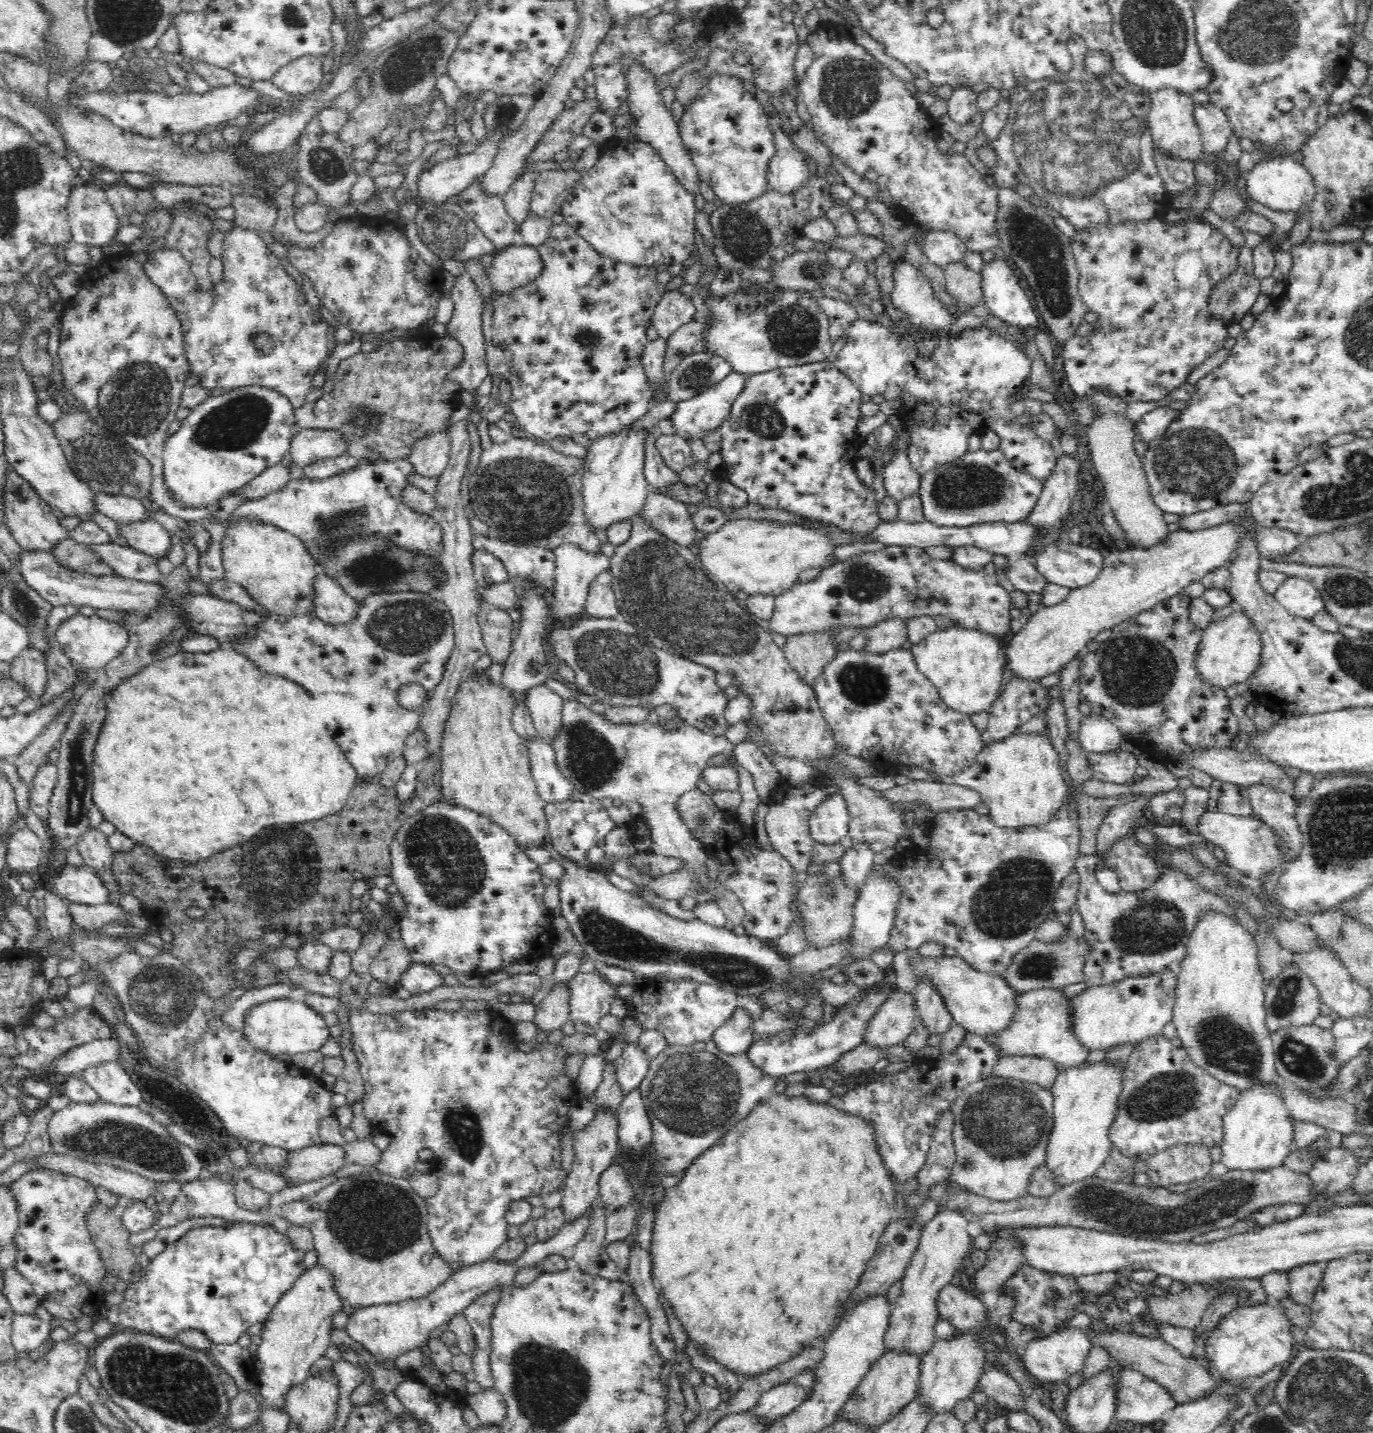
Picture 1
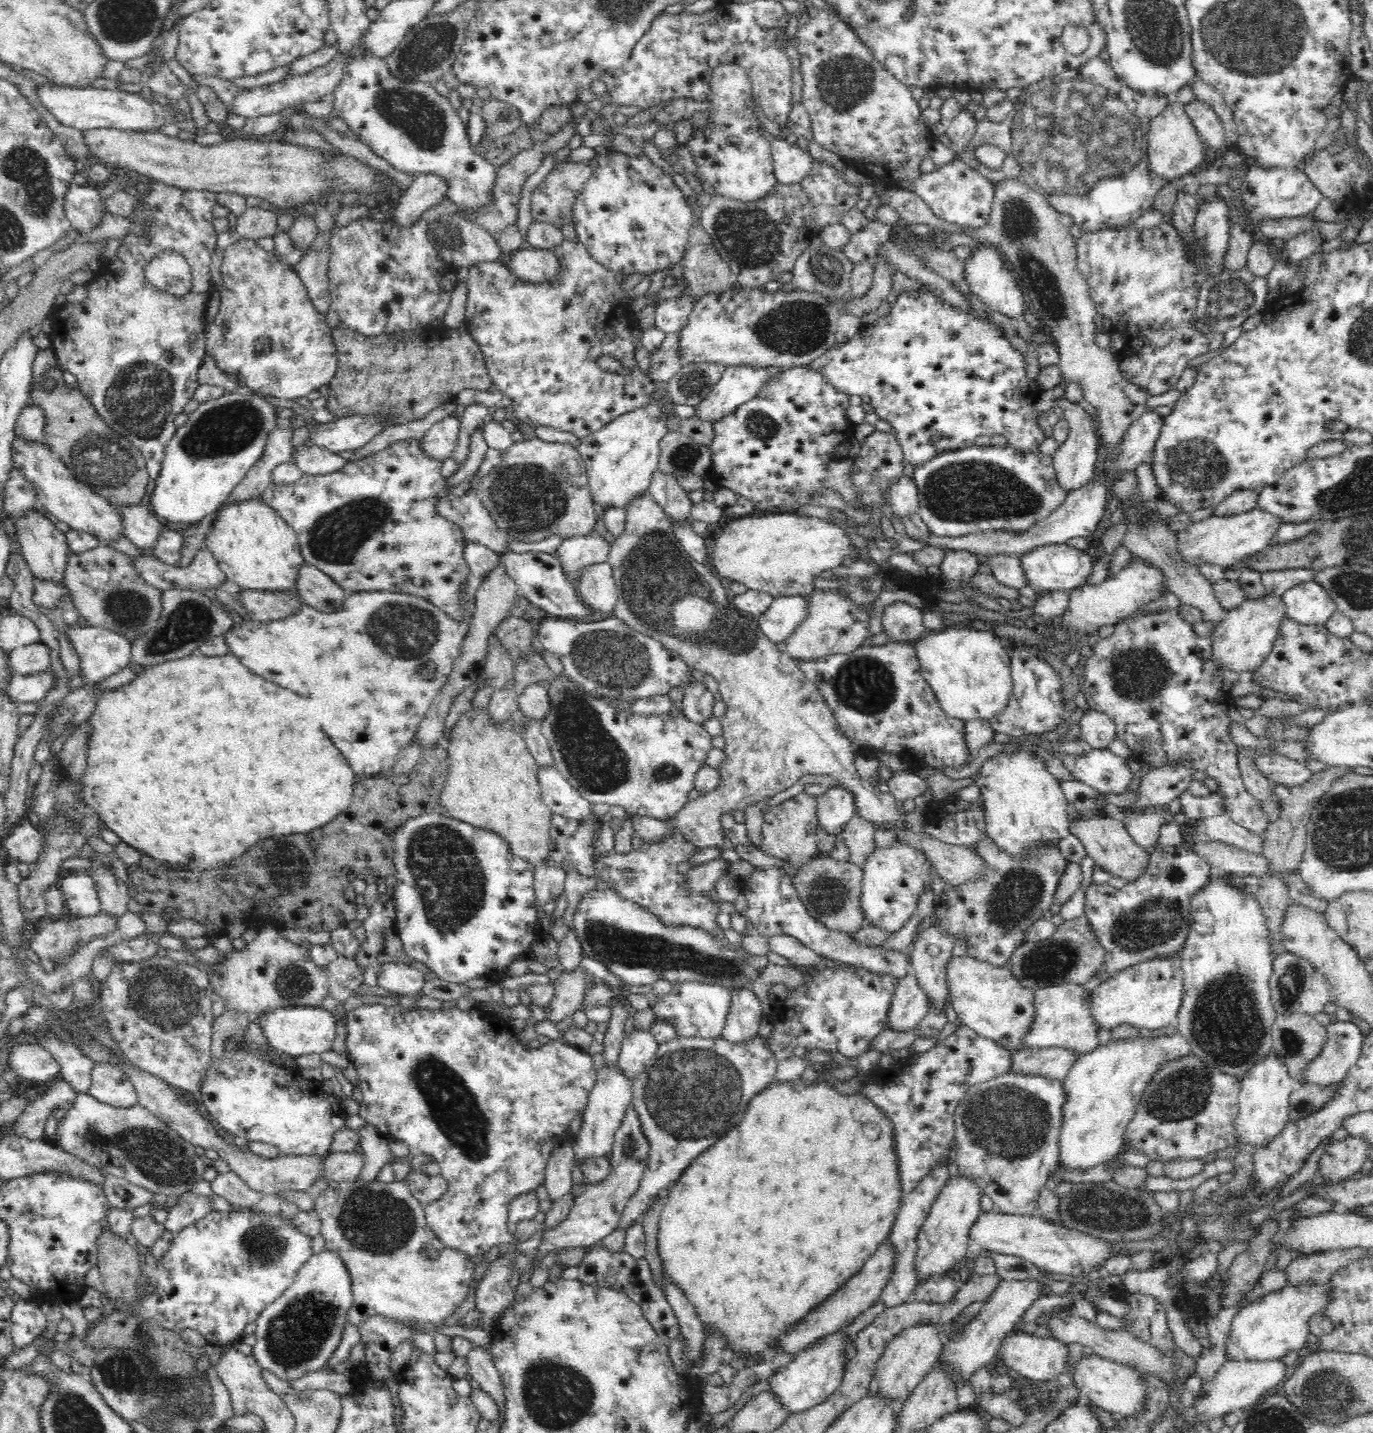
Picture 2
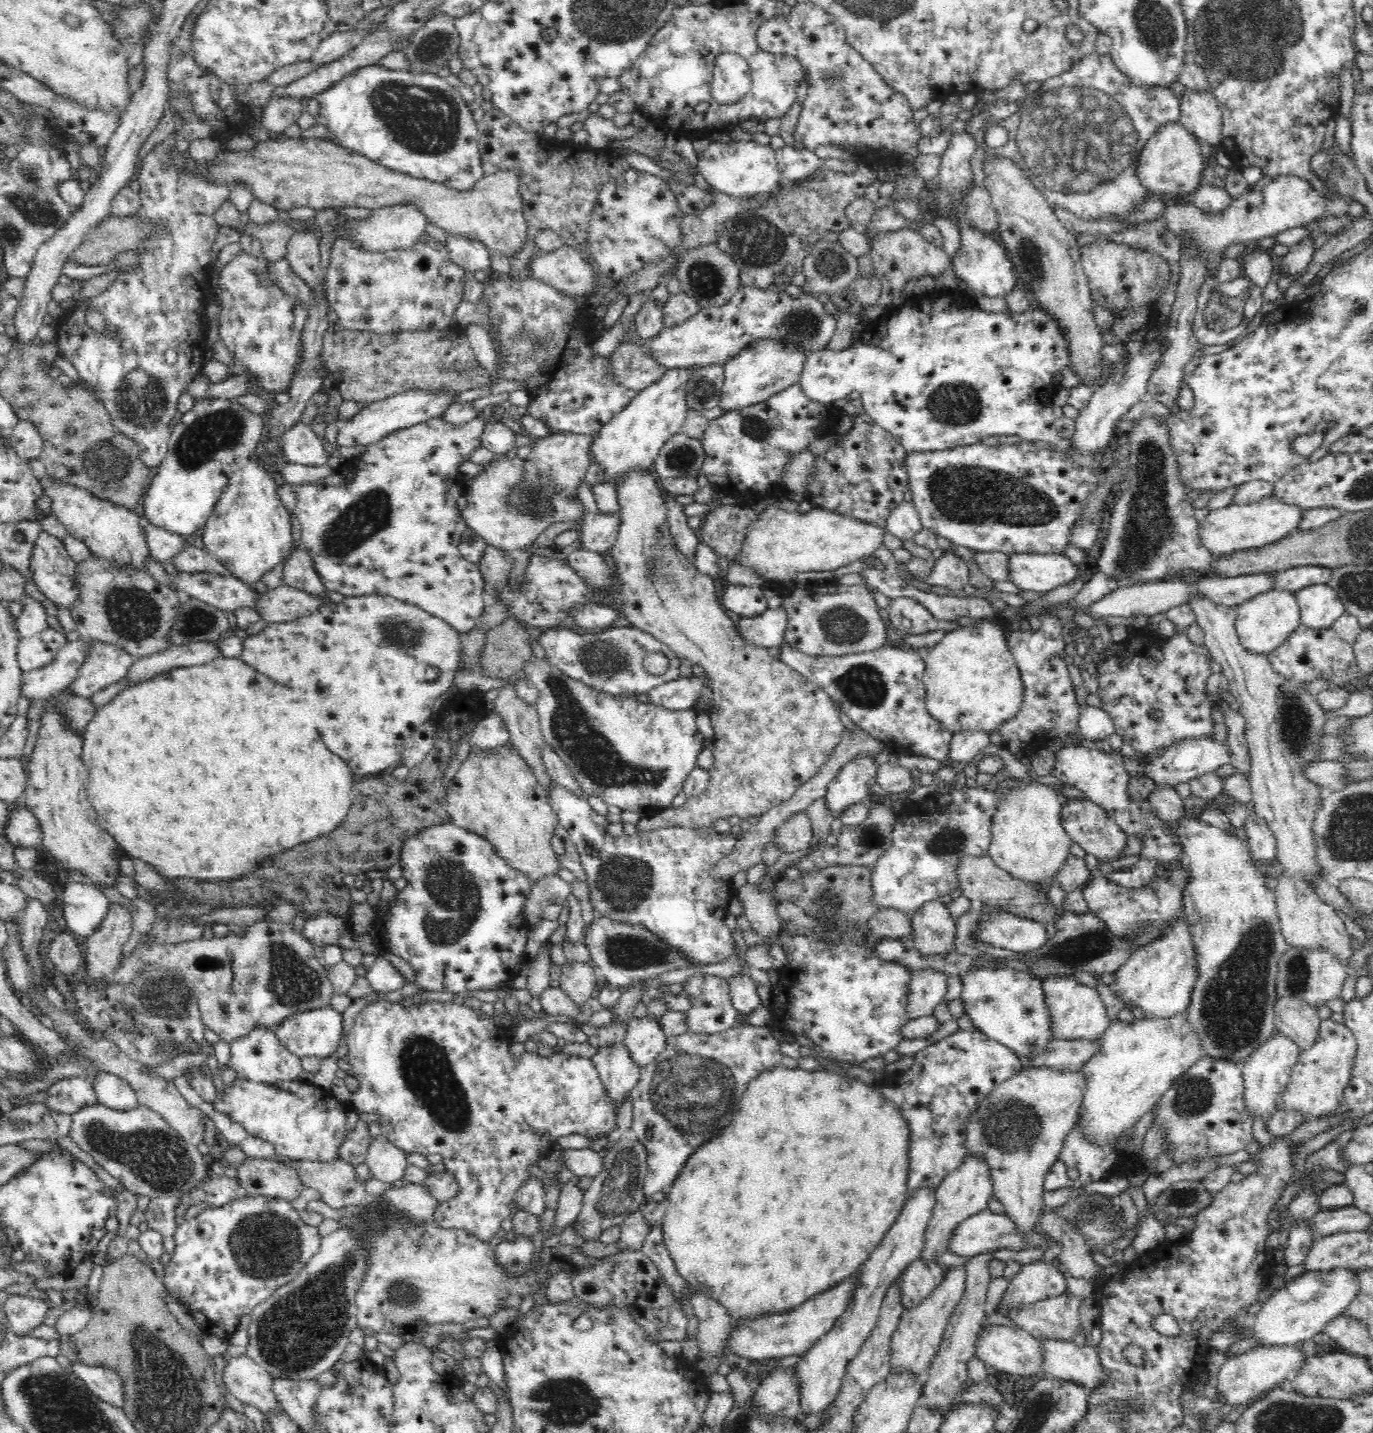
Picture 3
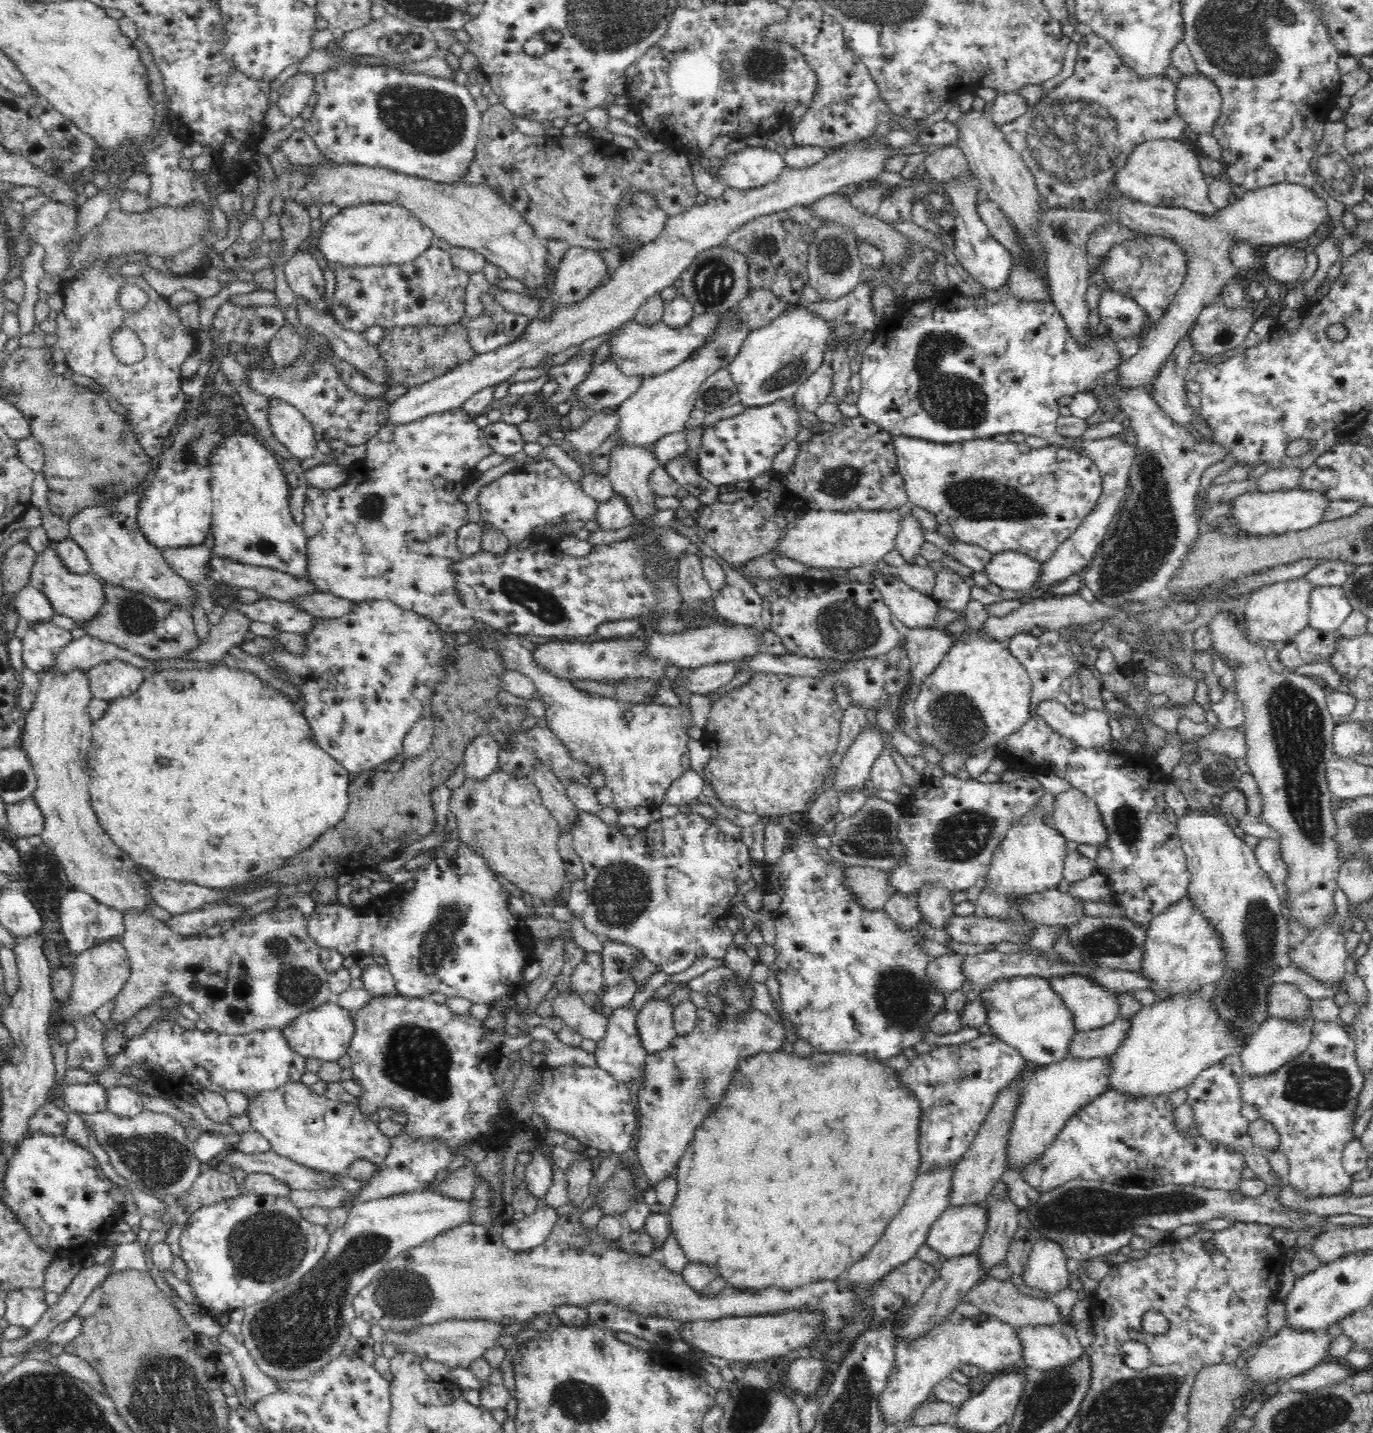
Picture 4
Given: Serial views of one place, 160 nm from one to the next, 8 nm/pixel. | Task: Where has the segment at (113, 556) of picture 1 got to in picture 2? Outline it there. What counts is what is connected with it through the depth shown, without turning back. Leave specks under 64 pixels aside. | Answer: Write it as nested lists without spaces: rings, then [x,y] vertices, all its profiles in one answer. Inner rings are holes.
[[[206,544],[198,551],[188,568],[173,567],[144,553],[131,556],[131,565],[146,584],[160,591],[172,587],[198,591],[215,589],[218,583],[226,580],[214,553]]]

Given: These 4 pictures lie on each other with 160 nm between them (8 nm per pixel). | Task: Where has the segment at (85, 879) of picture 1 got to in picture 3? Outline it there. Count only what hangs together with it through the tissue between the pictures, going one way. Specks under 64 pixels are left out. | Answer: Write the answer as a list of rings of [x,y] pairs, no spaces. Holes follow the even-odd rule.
[[[66,881],[61,894],[66,924],[83,941],[101,925],[110,900],[94,883]]]

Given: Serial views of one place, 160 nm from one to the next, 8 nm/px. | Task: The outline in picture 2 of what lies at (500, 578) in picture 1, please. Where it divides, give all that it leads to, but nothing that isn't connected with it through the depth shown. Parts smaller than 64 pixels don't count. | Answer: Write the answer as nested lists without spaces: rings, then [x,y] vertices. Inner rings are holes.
[[[469,541],[465,543],[463,557],[469,568],[468,572],[470,572],[470,576],[476,583],[484,581],[498,568],[501,560],[497,552]]]

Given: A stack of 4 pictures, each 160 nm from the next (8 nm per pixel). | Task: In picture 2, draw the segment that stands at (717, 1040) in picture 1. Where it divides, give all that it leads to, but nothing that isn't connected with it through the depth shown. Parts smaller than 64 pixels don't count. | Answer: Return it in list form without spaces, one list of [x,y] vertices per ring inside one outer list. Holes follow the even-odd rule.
[[[733,990],[731,1008],[721,1037],[730,1044],[742,1044],[758,1035],[760,1021],[764,1018],[761,1002],[752,990]]]

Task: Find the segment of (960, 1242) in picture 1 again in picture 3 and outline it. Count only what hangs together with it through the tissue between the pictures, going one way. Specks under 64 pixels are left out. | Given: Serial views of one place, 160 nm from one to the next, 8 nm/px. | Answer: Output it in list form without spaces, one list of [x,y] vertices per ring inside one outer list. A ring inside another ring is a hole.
[[[967,1155],[964,1162],[946,1175],[942,1182],[935,1187],[935,1206],[926,1225],[922,1254],[919,1259],[924,1262],[938,1262],[944,1252],[951,1252],[953,1238],[962,1222],[968,1221],[988,1207],[992,1196],[992,1181],[984,1161]]]

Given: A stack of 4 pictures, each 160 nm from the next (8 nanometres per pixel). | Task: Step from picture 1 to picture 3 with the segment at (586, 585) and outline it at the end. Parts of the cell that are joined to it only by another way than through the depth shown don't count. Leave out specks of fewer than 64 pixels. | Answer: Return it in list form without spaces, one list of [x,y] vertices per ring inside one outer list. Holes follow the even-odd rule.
[[[585,512],[580,528],[578,542],[580,549],[590,550],[596,554],[605,554],[611,550],[617,541],[621,518],[619,516],[608,516],[601,512]]]

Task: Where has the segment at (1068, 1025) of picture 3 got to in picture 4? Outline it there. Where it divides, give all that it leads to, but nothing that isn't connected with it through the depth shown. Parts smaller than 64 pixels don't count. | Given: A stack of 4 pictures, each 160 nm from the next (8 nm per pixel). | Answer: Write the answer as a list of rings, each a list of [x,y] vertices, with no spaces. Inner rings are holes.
[[[1072,972],[1052,977],[1049,983],[1051,989],[1060,997],[1066,1011],[1071,1014],[1076,1033],[1108,1026],[1116,1020],[1119,1014],[1120,1008],[1117,1002],[1117,994],[1111,992],[1111,990],[1105,988],[1100,983],[1096,983],[1094,979]]]

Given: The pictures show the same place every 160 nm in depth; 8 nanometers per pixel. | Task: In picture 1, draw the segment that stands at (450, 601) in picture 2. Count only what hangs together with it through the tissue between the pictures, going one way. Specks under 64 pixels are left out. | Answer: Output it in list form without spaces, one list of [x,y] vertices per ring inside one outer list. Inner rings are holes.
[[[408,458],[398,461],[359,461],[358,466],[347,471],[326,478],[322,481],[317,479],[292,479],[280,488],[258,500],[243,502],[237,506],[225,519],[227,525],[236,525],[240,522],[258,522],[263,525],[271,525],[283,532],[293,534],[302,540],[314,560],[318,562],[321,552],[326,545],[334,542],[336,538],[350,537],[356,535],[384,535],[390,542],[397,543],[406,549],[420,550],[422,553],[430,554],[430,558],[438,558],[442,548],[442,529],[438,522],[432,520],[429,514],[416,512],[406,506],[400,498],[401,490],[410,485],[408,478],[413,476],[411,462]]]

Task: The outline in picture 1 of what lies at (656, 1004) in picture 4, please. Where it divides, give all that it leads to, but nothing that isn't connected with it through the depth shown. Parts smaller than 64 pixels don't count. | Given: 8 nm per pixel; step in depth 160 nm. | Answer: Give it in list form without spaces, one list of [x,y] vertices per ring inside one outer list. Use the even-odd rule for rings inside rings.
[[[628,1044],[615,1062],[616,1080],[622,1092],[627,1095],[639,1088],[649,1069],[649,1058],[641,1052],[637,1044]]]

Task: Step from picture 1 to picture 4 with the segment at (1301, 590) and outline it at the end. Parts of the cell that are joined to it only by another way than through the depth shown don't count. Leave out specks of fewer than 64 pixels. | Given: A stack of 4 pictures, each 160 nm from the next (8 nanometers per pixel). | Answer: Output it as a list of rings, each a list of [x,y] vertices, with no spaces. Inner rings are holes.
[[[1314,587],[1309,594],[1309,626],[1326,632],[1338,631],[1344,619],[1353,611],[1341,587]]]

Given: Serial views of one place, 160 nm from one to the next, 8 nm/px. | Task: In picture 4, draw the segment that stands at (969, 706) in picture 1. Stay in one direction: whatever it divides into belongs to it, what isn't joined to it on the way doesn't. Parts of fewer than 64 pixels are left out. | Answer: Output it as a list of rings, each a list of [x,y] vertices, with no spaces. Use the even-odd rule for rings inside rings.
[[[971,598],[963,610],[966,615],[964,631],[950,645],[934,670],[921,682],[916,702],[911,705],[919,721],[919,735],[932,743],[938,752],[950,754],[960,752],[970,758],[978,757],[991,746],[1000,744],[1026,724],[1029,717],[1032,681],[1027,668],[1010,652],[1007,644],[993,639],[984,630],[989,617],[985,605]]]

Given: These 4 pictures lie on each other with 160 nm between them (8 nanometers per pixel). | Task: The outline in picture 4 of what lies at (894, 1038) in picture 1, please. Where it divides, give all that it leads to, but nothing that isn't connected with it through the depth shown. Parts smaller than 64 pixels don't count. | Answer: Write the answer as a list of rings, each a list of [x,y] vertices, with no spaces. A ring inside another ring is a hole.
[[[948,954],[936,960],[930,960],[926,965],[927,981],[934,990],[942,996],[948,996],[961,989],[965,981],[961,973],[962,957],[960,954]]]

